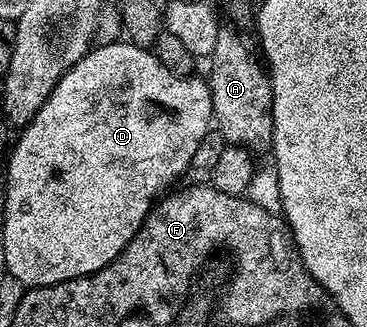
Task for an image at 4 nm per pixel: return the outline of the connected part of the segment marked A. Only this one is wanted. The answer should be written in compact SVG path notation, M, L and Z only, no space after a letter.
M230 25L223 26L216 37L216 49L208 57L208 82L214 106L213 122L227 144L245 147L251 153L269 152L274 146L274 87L270 83L267 68L260 62L259 52L250 48L245 37L247 36L241 30Z

